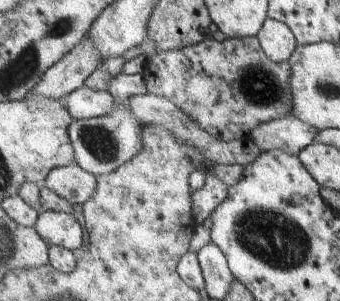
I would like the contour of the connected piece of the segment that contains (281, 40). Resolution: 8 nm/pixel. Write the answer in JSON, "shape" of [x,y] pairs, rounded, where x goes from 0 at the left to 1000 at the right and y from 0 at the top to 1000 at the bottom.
{"shape":[[[794,56],[756,123],[776,173],[809,209],[853,203],[876,153],[874,126],[856,93],[844,80]]]}

